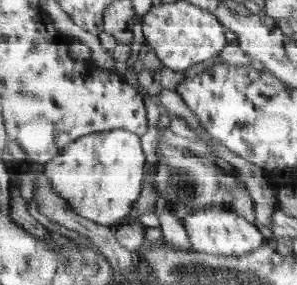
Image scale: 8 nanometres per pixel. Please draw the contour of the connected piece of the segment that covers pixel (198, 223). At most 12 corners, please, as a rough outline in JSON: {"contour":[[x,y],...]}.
{"contour":[[223,207],[183,221],[193,249],[241,256],[268,242],[250,220]]}

